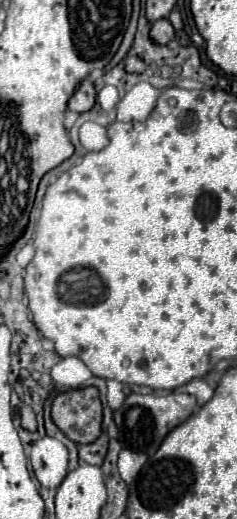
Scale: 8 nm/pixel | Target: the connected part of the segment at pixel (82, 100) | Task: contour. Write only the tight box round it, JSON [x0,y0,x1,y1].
[69,80,97,114]

